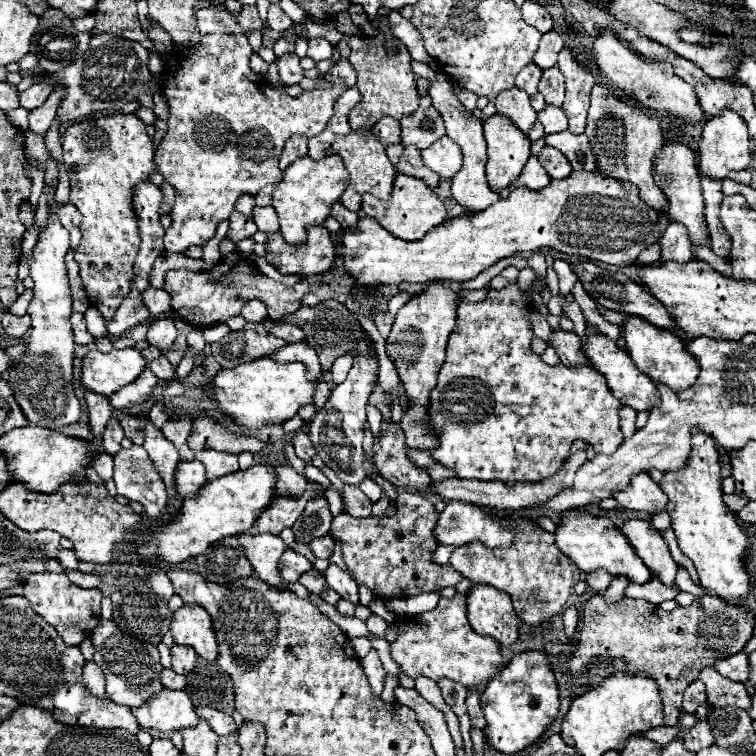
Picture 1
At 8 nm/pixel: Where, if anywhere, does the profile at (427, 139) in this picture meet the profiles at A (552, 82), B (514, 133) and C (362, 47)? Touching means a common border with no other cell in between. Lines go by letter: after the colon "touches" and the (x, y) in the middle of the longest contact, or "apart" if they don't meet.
A: apart
B: apart
C: touches (413, 111)

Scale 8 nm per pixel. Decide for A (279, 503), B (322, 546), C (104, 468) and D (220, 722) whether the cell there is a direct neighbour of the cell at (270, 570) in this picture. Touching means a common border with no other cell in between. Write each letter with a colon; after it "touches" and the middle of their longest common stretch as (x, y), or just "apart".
A: touches (263, 532)
B: apart
C: apart
D: apart

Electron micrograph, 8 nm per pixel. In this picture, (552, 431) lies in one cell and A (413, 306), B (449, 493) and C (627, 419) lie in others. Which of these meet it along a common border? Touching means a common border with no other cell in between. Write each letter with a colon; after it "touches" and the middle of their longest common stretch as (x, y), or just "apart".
A: touches (436, 379)
B: touches (512, 485)
C: touches (619, 423)

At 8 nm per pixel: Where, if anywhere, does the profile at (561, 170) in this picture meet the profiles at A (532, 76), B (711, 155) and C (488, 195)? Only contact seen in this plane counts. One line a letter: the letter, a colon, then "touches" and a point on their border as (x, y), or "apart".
A: apart
B: apart
C: apart

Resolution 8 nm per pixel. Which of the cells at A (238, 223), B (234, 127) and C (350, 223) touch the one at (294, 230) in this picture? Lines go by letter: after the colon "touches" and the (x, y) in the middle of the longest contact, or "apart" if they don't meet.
A: apart
B: touches (281, 179)
C: touches (331, 206)

